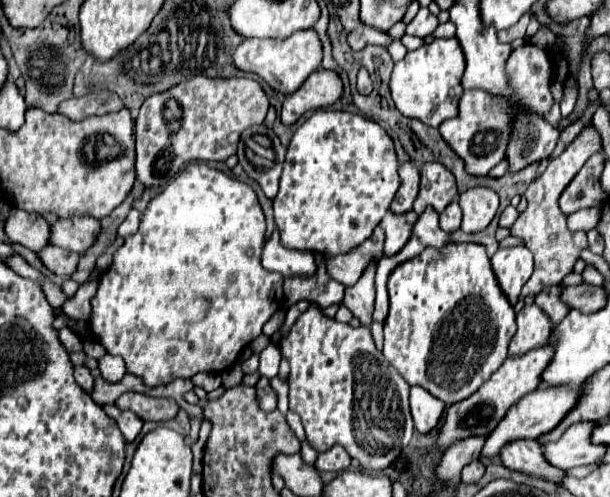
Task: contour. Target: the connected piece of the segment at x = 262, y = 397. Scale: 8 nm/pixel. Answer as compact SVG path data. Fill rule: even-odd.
M261 376L259 384L257 384L257 400L265 412L277 408L277 392L271 388L269 378L265 378L265 376Z

